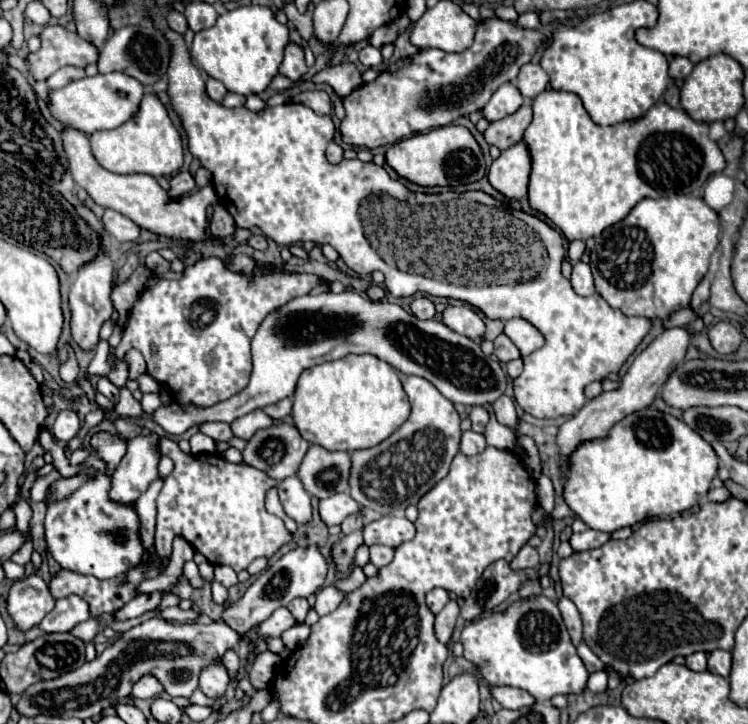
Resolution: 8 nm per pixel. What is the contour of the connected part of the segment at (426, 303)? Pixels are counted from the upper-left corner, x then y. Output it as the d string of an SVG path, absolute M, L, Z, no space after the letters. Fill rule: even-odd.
M416 296L414 302L412 302L412 306L410 306L410 310L412 310L412 314L416 318L434 318L436 316L432 300L428 300L426 296Z

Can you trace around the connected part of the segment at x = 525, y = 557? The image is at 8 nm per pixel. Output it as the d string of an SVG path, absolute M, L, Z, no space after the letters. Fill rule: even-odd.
M522 546L518 556L510 562L512 570L524 570L524 568L534 568L538 566L538 552L532 546Z

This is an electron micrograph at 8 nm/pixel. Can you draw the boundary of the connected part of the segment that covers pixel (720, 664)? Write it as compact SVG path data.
M714 650L708 654L708 670L720 676L728 676L730 674L730 666L732 666L732 654L726 650Z

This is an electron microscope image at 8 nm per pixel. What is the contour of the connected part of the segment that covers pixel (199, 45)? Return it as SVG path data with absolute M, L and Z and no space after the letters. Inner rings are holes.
M240 6L240 8L234 8L234 10L218 16L218 20L212 28L196 32L190 52L192 52L192 58L196 60L196 64L208 76L220 80L230 92L248 96L248 94L260 94L268 88L270 80L278 74L278 66L280 66L280 60L284 56L284 44L288 44L288 40L290 40L288 28L274 18L270 8L266 8L266 6Z

